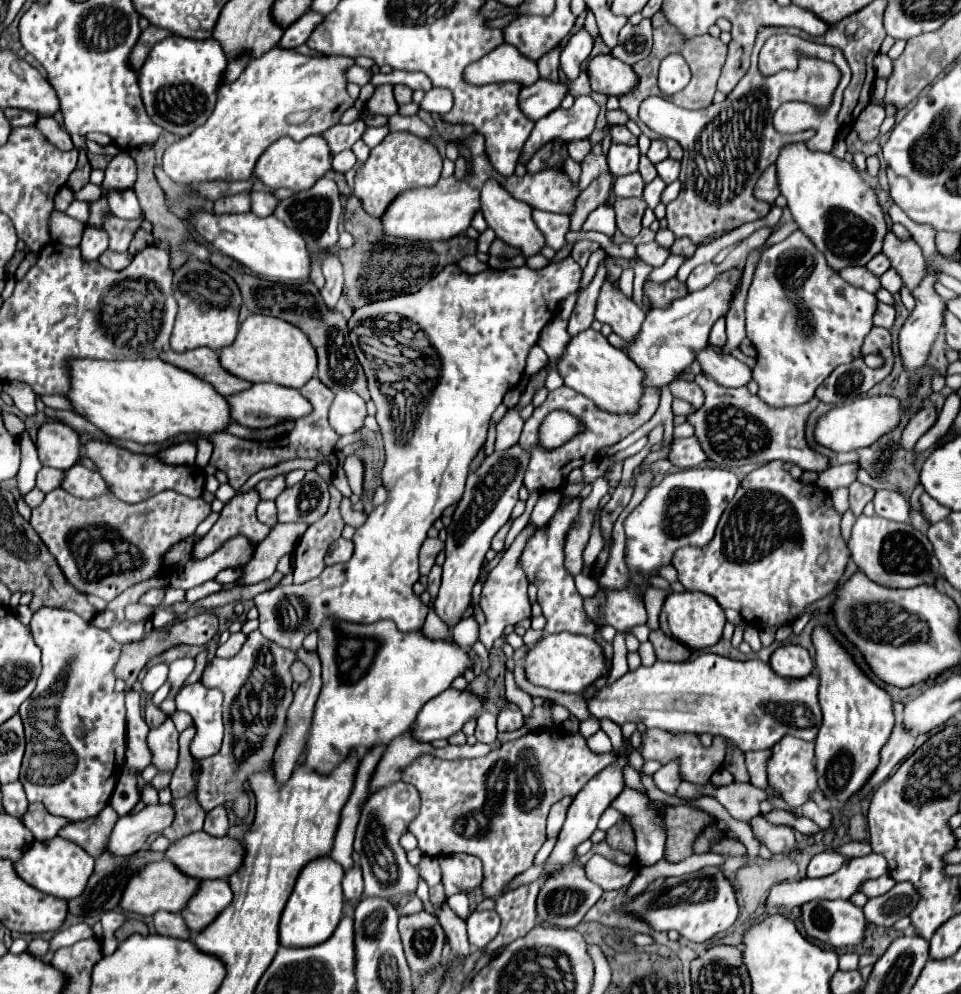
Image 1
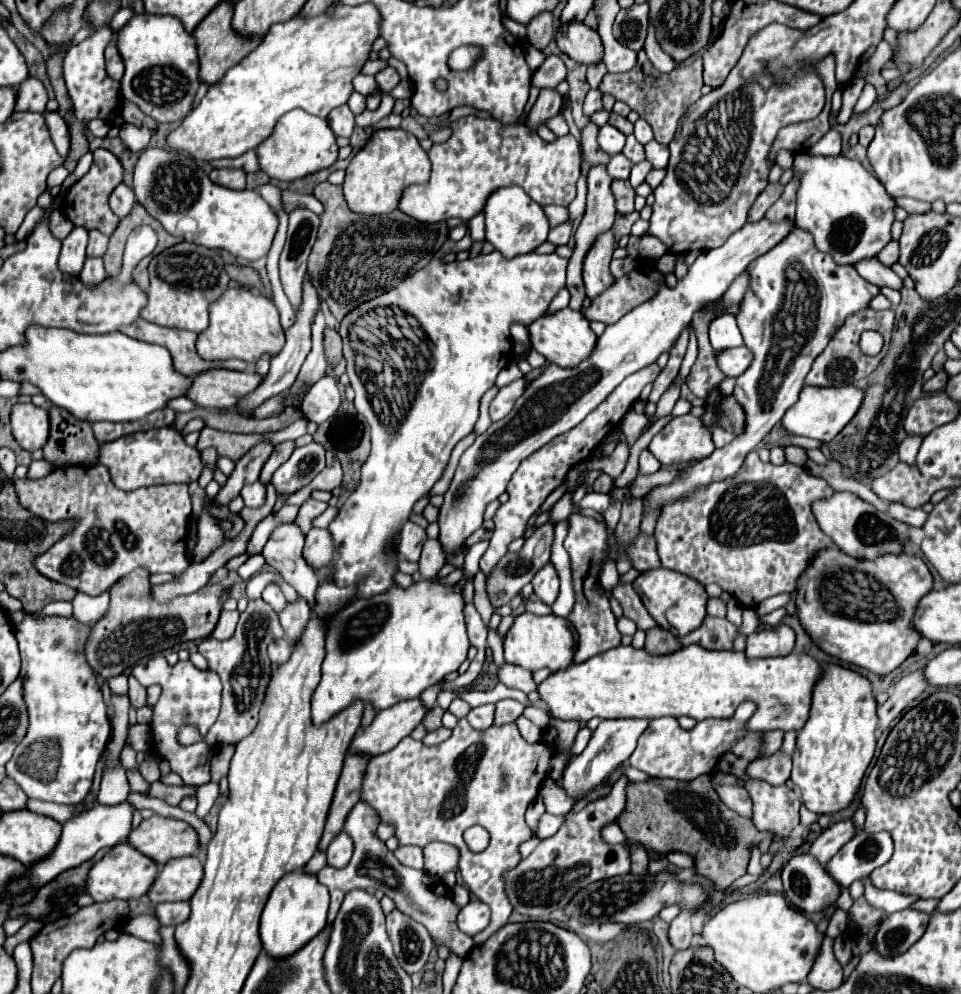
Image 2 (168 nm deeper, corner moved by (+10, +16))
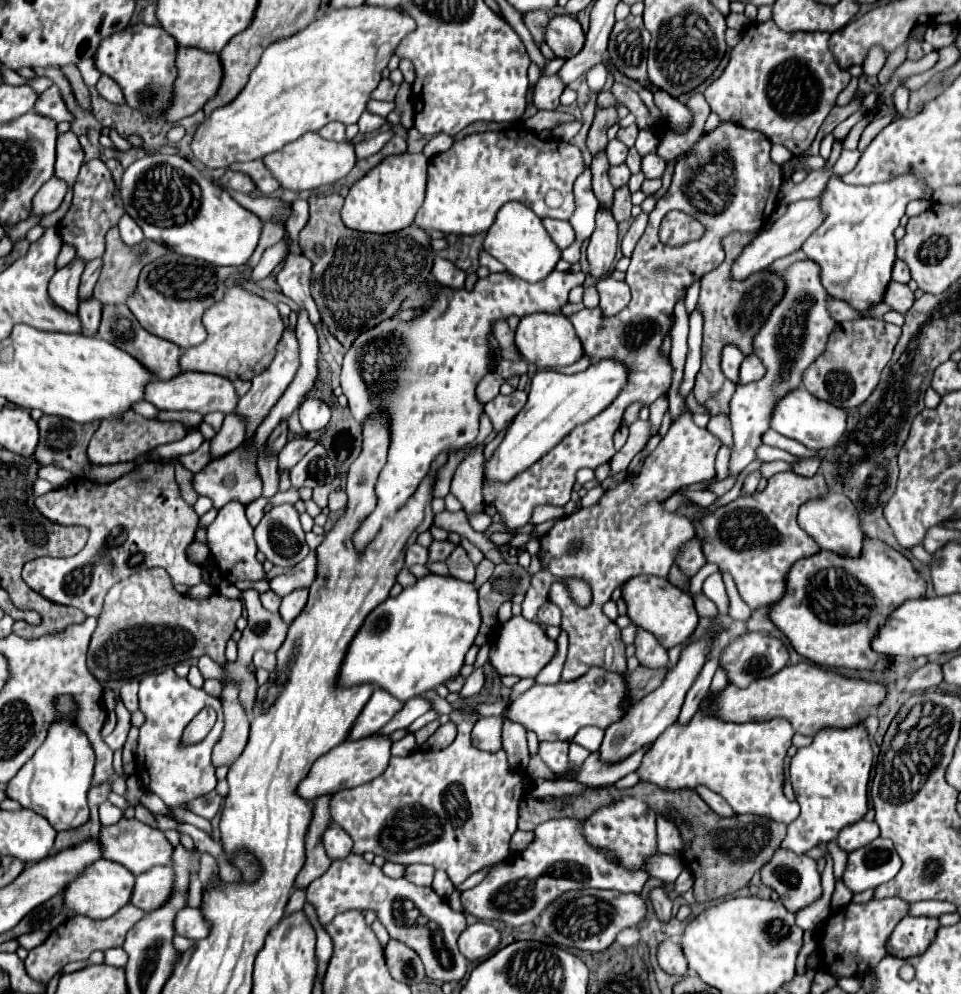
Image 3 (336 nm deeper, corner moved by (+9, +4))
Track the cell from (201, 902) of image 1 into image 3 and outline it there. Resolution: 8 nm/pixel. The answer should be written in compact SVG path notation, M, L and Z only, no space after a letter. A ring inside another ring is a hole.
M156 866L136 878L134 894L132 894L132 904L138 906L140 910L154 912L160 908L166 900L172 898L172 888L174 888L174 878L176 874L172 872L170 866Z

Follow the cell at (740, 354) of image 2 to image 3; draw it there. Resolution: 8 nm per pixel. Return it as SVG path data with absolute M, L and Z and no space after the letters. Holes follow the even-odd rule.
M748 354L740 366L740 376L738 376L738 384L748 384L754 380L760 380L764 376L764 366L758 360L758 356Z

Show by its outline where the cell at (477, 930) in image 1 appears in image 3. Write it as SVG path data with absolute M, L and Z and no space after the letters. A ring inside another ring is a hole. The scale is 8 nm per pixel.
M478 920L460 934L458 948L470 962L474 962L490 956L490 952L498 946L498 942L500 942L500 932L492 924Z

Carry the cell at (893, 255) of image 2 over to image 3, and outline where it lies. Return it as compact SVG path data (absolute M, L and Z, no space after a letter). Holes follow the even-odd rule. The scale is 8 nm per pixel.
M896 260L896 262L894 262L894 268L892 268L892 280L902 282L902 284L908 284L908 280L910 280L908 264L904 264L902 260Z

